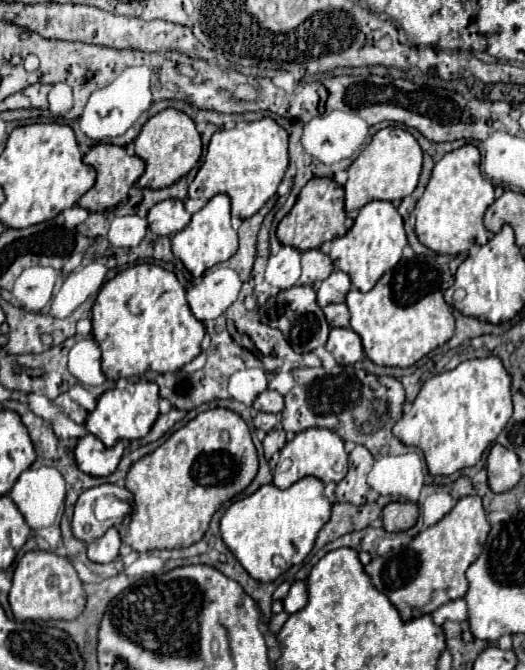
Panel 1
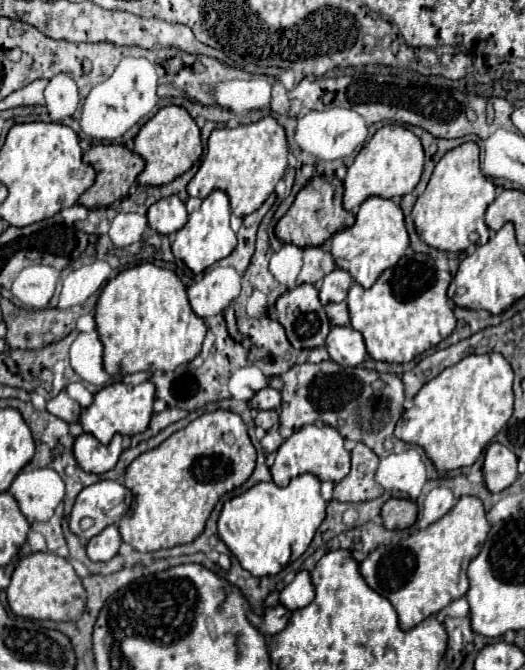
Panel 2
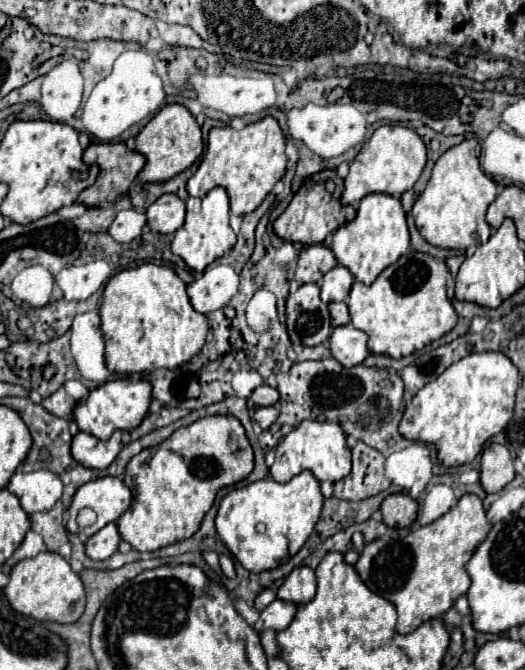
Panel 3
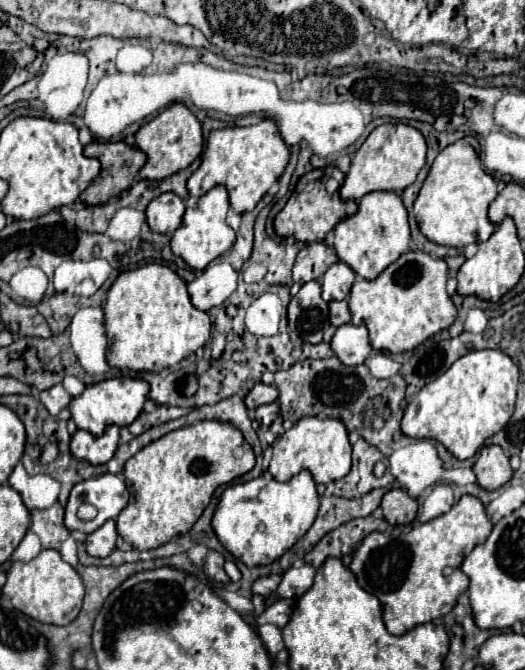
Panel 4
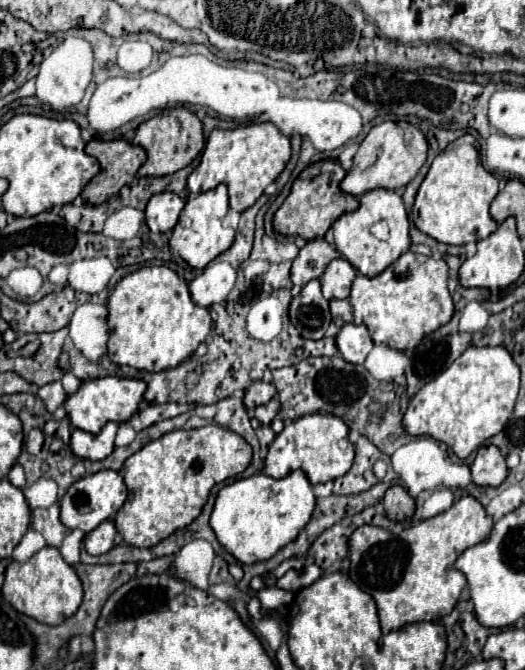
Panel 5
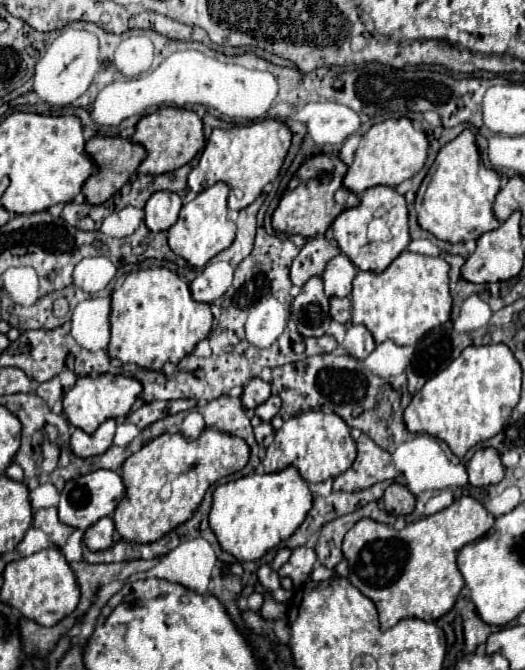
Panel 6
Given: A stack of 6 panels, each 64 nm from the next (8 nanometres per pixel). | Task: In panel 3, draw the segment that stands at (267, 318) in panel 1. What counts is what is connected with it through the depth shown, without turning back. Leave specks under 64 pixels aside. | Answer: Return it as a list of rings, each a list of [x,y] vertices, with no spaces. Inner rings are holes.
[[[310,282],[302,284],[286,300],[286,326],[292,340],[292,334],[300,338],[304,346],[322,344],[330,332],[330,314],[328,306],[320,300],[320,286]]]

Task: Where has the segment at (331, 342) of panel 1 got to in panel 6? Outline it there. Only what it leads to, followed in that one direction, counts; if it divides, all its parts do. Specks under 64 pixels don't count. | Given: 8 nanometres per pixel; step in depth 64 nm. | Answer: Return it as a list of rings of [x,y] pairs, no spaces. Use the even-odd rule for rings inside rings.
[[[352,326],[346,332],[346,338],[342,344],[348,348],[350,356],[354,356],[356,360],[366,360],[368,354],[376,348],[376,342],[366,326]]]

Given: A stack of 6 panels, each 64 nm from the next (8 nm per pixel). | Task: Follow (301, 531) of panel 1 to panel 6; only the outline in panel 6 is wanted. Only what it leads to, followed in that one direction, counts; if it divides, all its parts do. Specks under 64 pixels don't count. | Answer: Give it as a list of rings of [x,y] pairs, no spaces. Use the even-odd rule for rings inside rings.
[[[294,466],[272,474],[250,474],[222,484],[212,494],[210,528],[220,546],[238,560],[262,558],[280,540],[288,538],[302,522],[312,506],[312,492]]]

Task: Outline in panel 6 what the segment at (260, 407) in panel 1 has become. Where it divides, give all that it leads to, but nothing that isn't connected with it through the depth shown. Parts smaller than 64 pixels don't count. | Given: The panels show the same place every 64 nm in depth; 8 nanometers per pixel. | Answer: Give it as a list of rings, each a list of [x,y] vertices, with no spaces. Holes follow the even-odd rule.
[[[252,378],[246,386],[244,386],[244,394],[242,394],[242,404],[252,410],[258,404],[262,404],[264,400],[268,400],[268,396],[272,394],[272,388],[268,382],[260,380],[260,378]]]

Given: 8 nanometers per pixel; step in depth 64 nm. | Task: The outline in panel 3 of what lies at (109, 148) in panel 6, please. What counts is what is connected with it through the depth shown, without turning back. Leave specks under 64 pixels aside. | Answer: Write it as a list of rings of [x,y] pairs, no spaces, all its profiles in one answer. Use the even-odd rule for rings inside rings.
[[[94,142],[84,150],[84,162],[96,162],[100,166],[100,174],[98,174],[98,180],[78,196],[78,202],[84,206],[100,206],[102,202],[114,202],[116,198],[120,198],[122,194],[128,192],[128,188],[136,180],[138,172],[144,168],[146,158],[144,158],[144,154],[130,150],[122,142],[108,142],[108,144]]]

